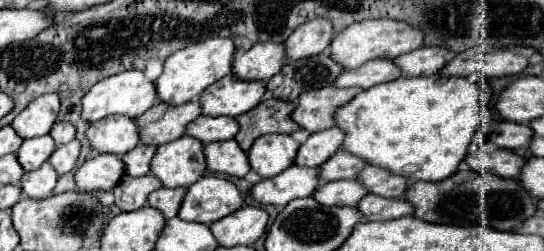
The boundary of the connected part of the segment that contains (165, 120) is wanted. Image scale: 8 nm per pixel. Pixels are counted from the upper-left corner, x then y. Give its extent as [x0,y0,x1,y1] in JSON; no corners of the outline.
[137,99,201,145]

